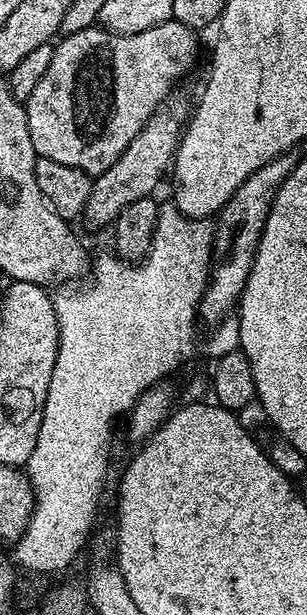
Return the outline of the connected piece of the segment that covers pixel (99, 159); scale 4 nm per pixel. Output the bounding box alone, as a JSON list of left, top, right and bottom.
[24,18,197,178]

